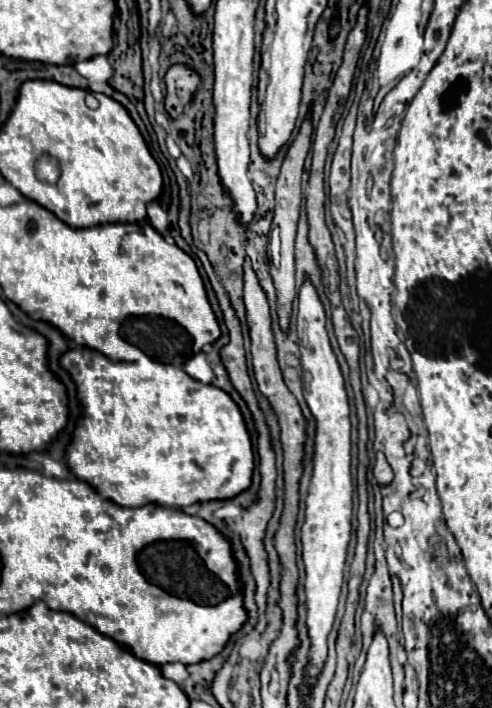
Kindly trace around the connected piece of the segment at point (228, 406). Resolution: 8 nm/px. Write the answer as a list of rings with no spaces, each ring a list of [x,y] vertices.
[[[87,347],[65,351],[59,365],[71,375],[81,403],[81,417],[65,451],[67,467],[105,499],[121,507],[155,503],[177,509],[209,499],[229,499],[251,485],[251,437],[239,407],[219,387],[203,385],[173,365],[155,363],[151,359],[147,363],[111,361]]]

